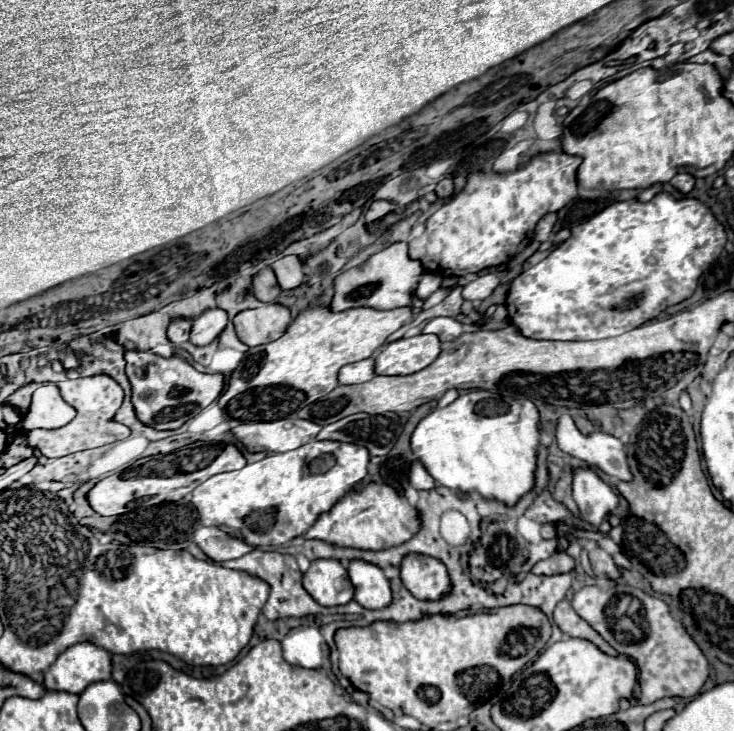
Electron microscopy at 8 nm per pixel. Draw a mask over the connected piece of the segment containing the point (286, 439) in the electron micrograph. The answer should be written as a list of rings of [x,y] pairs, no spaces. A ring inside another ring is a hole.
[[[283,420],[243,422],[233,428],[233,434],[247,446],[251,452],[289,452],[319,434],[321,426],[311,420]]]

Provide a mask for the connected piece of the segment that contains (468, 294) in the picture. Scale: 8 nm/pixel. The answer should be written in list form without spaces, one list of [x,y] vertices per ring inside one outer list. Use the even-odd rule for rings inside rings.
[[[483,274],[463,288],[463,300],[485,300],[499,284],[497,274]]]

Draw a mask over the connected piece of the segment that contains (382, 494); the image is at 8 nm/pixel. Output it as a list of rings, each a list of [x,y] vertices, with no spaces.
[[[369,484],[363,490],[353,490],[345,494],[329,512],[323,512],[319,520],[309,528],[303,538],[323,540],[327,544],[343,548],[365,548],[365,550],[385,550],[407,542],[419,530],[419,520],[415,508],[399,496],[387,484]]]

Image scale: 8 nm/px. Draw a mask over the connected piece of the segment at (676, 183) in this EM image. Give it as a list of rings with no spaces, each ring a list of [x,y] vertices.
[[[677,174],[669,184],[681,194],[689,194],[693,190],[693,186],[695,186],[695,178],[691,174]]]

